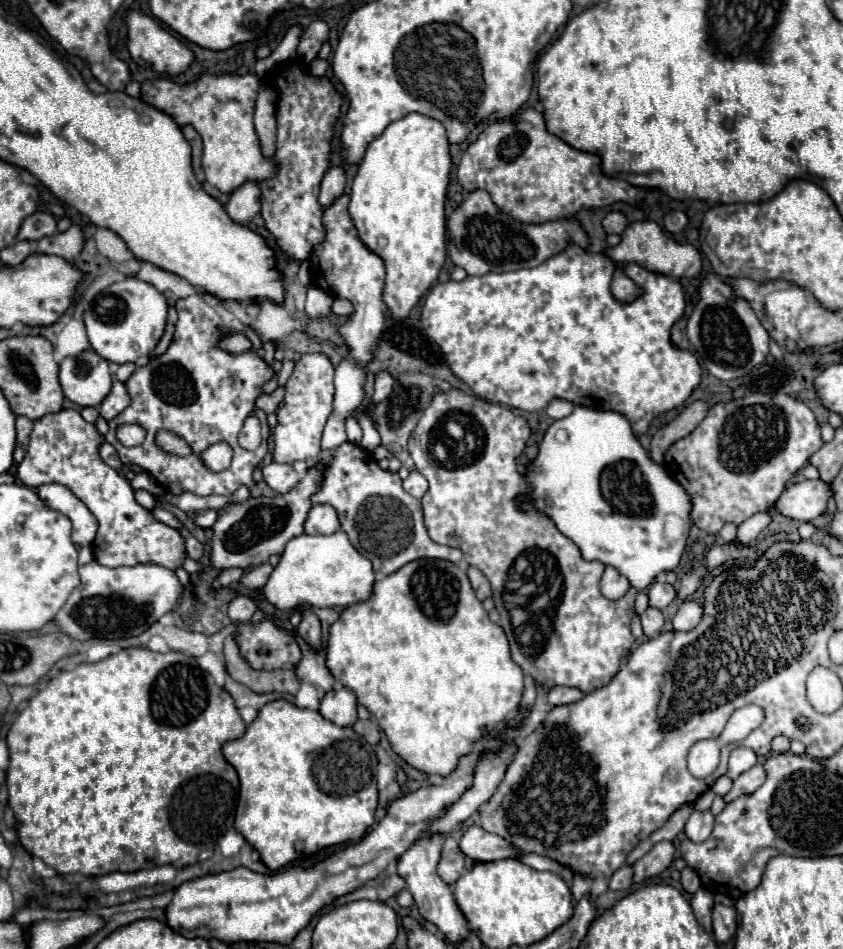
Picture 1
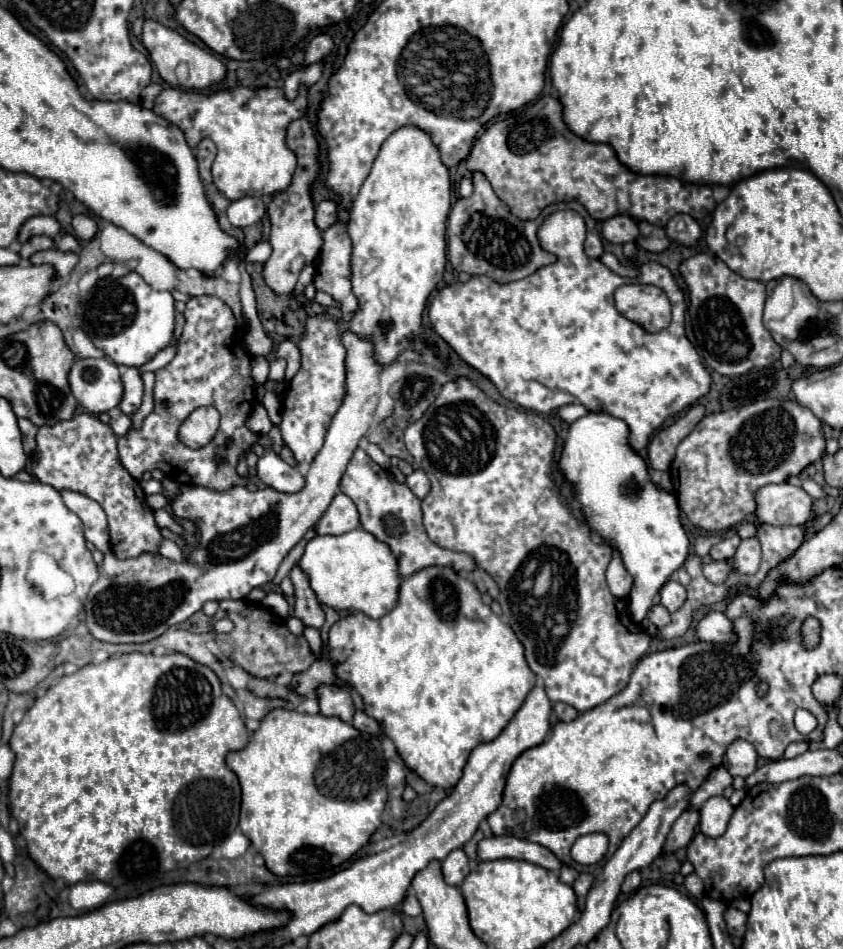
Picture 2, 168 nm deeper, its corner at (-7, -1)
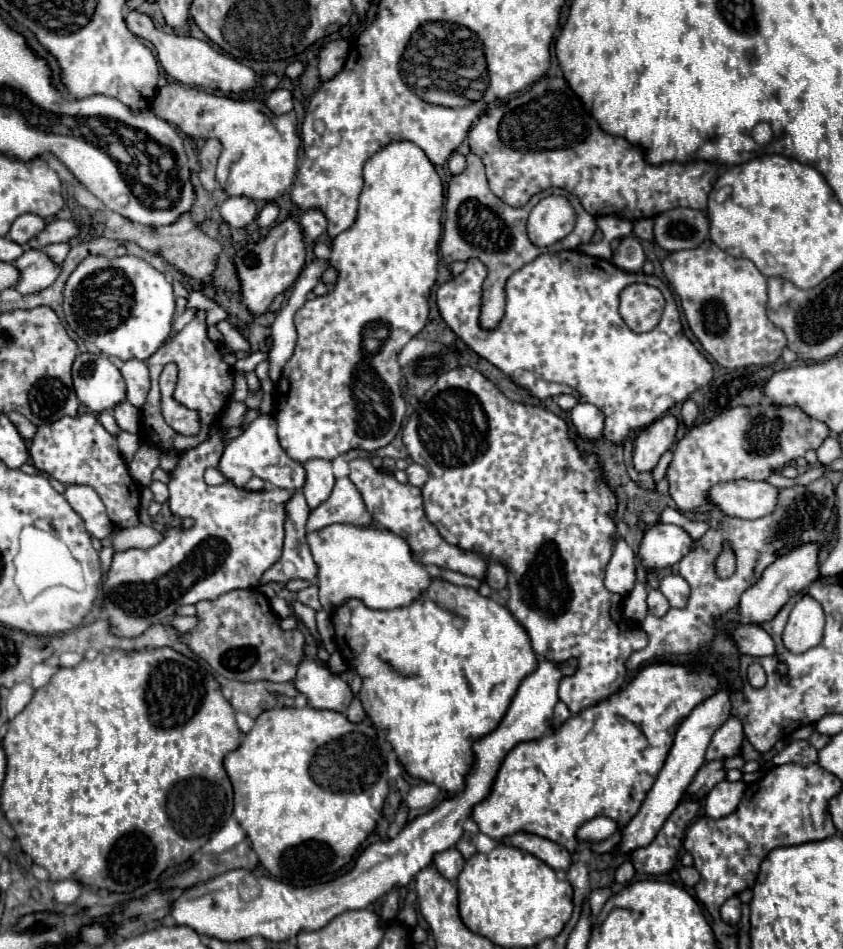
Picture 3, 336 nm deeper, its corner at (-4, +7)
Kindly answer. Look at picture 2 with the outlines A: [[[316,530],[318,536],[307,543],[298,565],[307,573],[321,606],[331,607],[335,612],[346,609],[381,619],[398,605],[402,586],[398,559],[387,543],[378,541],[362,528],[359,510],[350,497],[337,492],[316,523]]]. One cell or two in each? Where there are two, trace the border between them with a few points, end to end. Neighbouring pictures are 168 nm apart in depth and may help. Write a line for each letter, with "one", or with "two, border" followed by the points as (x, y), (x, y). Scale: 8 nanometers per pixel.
A: two, border (361, 528), (353, 528), (341, 534), (318, 535)

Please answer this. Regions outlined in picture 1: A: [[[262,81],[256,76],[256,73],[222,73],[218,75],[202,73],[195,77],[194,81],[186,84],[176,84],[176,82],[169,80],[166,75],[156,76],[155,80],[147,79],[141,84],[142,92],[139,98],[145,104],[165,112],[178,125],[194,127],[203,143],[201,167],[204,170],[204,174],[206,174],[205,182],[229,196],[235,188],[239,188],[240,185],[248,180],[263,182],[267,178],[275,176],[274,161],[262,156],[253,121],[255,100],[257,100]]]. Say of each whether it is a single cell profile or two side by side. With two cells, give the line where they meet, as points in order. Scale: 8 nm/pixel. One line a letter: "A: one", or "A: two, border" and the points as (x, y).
A: one

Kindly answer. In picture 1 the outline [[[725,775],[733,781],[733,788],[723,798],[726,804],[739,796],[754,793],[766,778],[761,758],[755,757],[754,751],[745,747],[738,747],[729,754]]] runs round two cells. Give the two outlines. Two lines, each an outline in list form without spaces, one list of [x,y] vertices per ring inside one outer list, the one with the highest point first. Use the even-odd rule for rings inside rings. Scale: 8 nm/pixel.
[[[738,747],[729,754],[729,760],[727,761],[727,774],[733,781],[738,776],[741,776],[743,772],[748,772],[750,768],[753,768],[755,764],[759,764],[761,758],[755,757],[755,753],[750,748]]]
[[[763,763],[755,764],[748,772],[743,772],[741,776],[733,780],[733,788],[724,796],[724,802],[730,804],[733,800],[737,800],[739,796],[751,794],[762,785],[766,774],[763,768]]]

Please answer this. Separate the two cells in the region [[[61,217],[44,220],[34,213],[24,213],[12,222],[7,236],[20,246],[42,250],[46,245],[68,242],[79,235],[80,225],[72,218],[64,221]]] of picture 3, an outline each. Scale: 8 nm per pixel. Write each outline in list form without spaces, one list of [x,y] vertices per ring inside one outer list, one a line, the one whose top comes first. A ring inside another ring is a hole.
[[[24,213],[12,222],[7,236],[9,236],[11,241],[26,247],[29,239],[36,237],[38,233],[45,229],[47,222],[48,220],[44,220],[43,217],[34,213]]]
[[[61,217],[48,220],[45,229],[36,237],[29,239],[26,247],[43,250],[46,245],[68,242],[74,236],[79,235],[80,225],[77,221],[72,218],[69,218],[70,221],[64,221],[64,219],[60,219]]]

